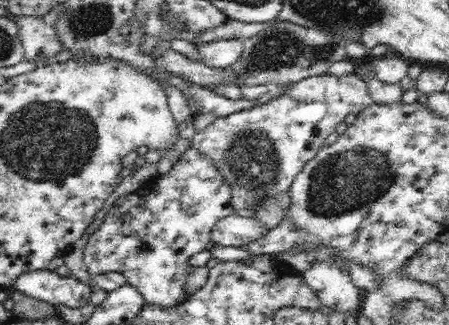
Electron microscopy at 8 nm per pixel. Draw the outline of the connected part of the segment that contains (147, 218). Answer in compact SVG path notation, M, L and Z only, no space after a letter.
M194 144L180 155L167 173L156 176L136 191L127 193L111 203L111 207L103 213L97 230L89 233L87 237L84 250L87 269L90 274L119 272L127 283L142 293L145 302L174 304L179 301L184 273L189 267L186 265L187 258L207 249L213 226L236 211L233 199L233 189L223 168Z

